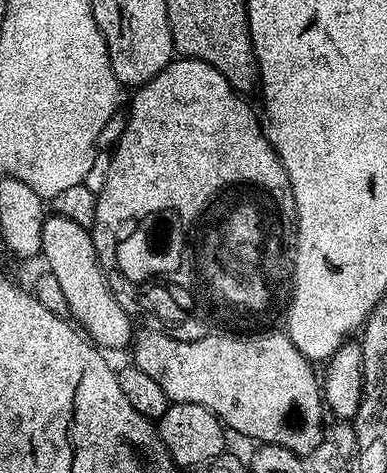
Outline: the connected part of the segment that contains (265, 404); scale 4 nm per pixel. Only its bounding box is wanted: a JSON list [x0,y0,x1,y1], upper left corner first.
[131,331,323,456]

